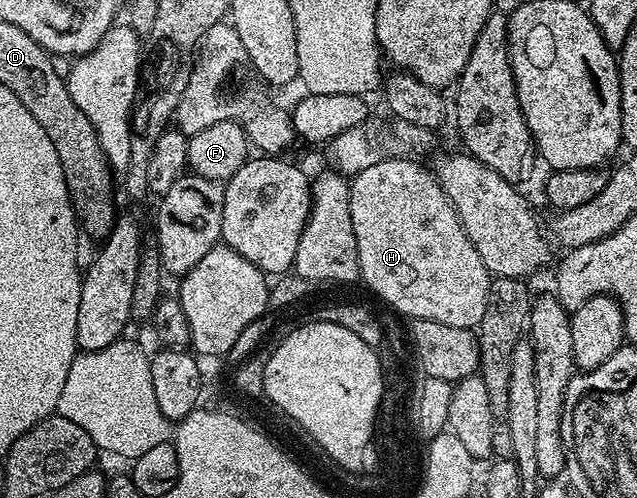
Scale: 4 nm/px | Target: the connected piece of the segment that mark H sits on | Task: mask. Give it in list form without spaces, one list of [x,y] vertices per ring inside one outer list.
[[[414,158],[385,159],[370,165],[367,169],[357,173],[349,183],[351,200],[349,201],[349,213],[353,217],[353,237],[357,237],[357,257],[359,258],[359,274],[362,282],[367,282],[367,287],[379,299],[384,299],[389,306],[401,314],[407,315],[408,320],[424,319],[425,321],[441,321],[441,325],[453,325],[454,327],[478,328],[481,317],[485,317],[485,301],[489,297],[492,276],[487,267],[481,261],[477,249],[473,249],[473,241],[465,233],[453,205],[447,199],[447,194],[441,189],[439,180],[430,170],[427,171],[419,163],[414,163]]]

